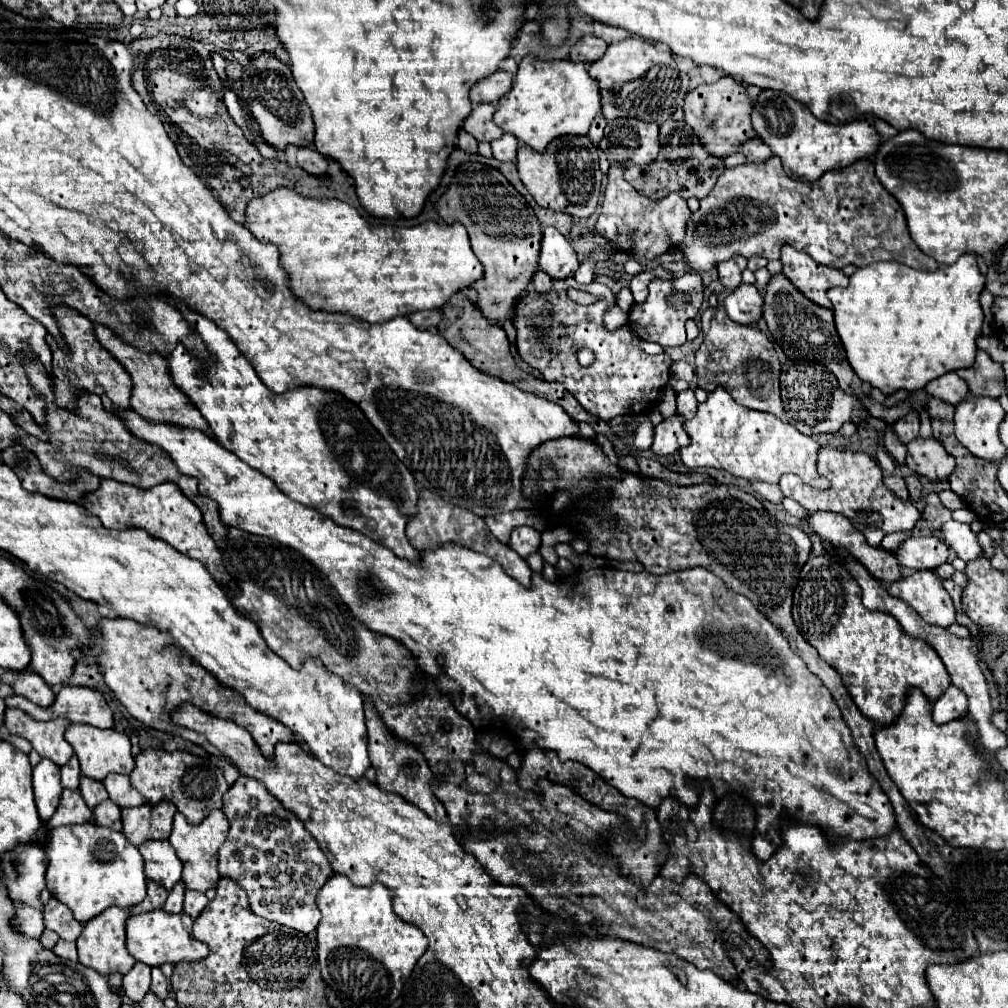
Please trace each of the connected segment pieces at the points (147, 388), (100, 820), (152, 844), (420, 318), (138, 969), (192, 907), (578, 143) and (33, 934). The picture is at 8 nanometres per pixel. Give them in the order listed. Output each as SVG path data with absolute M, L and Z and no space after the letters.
M93 323L93 329L95 329L95 335L97 335L97 341L125 367L125 371L131 375L131 381L133 381L133 389L131 389L131 407L141 415L145 417L147 421L159 421L159 423L177 423L177 425L183 425L183 427L195 427L195 429L201 429L203 433L211 435L211 429L209 425L205 423L205 419L201 417L201 413L197 411L197 407L193 407L193 403L175 387L175 383L171 381L171 375L169 375L169 369L167 369L167 363L161 355L157 353L145 353L145 351L139 351L137 347L133 345L127 345L123 343L123 339L119 335L113 335L113 331L109 331L109 327L101 327L99 323Z
M107 799L105 803L99 803L93 809L93 817L95 817L95 823L101 825L101 827L121 831L121 809L113 801Z
M145 841L139 845L139 851L145 861L147 879L161 883L167 891L171 891L173 885L181 881L183 863L169 841Z
M417 311L413 315L409 315L411 323L415 327L423 327L423 329L429 329L429 327L437 327L443 319L443 313L441 311Z
M139 961L123 977L123 991L131 1001L139 1001L149 991L149 985L151 985L151 969Z
M187 889L185 891L185 903L183 903L183 911L187 915L191 915L193 919L197 919L197 915L203 911L203 907L209 903L209 899L205 897L205 893L199 893L199 891L191 891Z
M557 137L549 143L549 149L545 149L543 153L531 149L529 145L523 145L517 149L517 171L521 183L541 207L579 217L589 217L597 209L603 175L597 163L597 149L587 137Z
M15 901L15 917L11 919L11 927L25 935L25 937L31 937L31 939L39 939L45 931L45 923L43 923L43 911L33 907L33 905L27 905L27 903L21 903L21 901Z

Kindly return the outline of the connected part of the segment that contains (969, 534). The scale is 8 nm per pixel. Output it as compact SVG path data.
M949 519L943 527L941 527L941 535L943 541L957 553L957 557L961 557L963 561L971 561L975 557L979 557L983 551L977 543L977 535L969 529L967 523Z

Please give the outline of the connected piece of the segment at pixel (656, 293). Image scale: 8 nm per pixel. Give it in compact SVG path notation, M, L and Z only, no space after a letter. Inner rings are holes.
M653 279L649 283L649 295L645 303L633 305L633 311L629 311L629 325L631 329L645 341L659 343L663 347L675 347L685 343L685 321L695 317L703 301L703 283L699 279L699 291L697 295L677 295L673 281L665 279Z

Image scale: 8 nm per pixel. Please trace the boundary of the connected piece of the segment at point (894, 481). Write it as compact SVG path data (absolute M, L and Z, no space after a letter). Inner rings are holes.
M887 475L887 477L885 477L885 485L887 485L893 493L897 493L901 499L909 499L909 491L907 491L907 485L905 485L903 477Z

